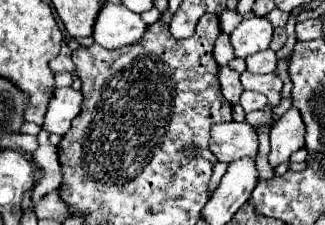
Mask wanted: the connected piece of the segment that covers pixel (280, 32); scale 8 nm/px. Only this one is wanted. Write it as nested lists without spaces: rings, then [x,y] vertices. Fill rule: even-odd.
[[[276,27],[274,29],[274,35],[272,35],[272,41],[270,41],[270,49],[272,51],[280,51],[286,43],[286,29],[284,27]]]

